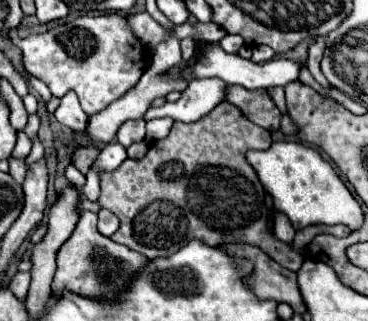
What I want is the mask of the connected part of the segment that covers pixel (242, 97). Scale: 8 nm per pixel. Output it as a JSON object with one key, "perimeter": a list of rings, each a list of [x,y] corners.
{"perimeter":[[[228,86],[226,100],[230,104],[238,106],[244,112],[244,116],[248,116],[248,120],[266,128],[268,132],[280,130],[282,114],[264,88],[262,90],[246,90],[240,86]]]}

